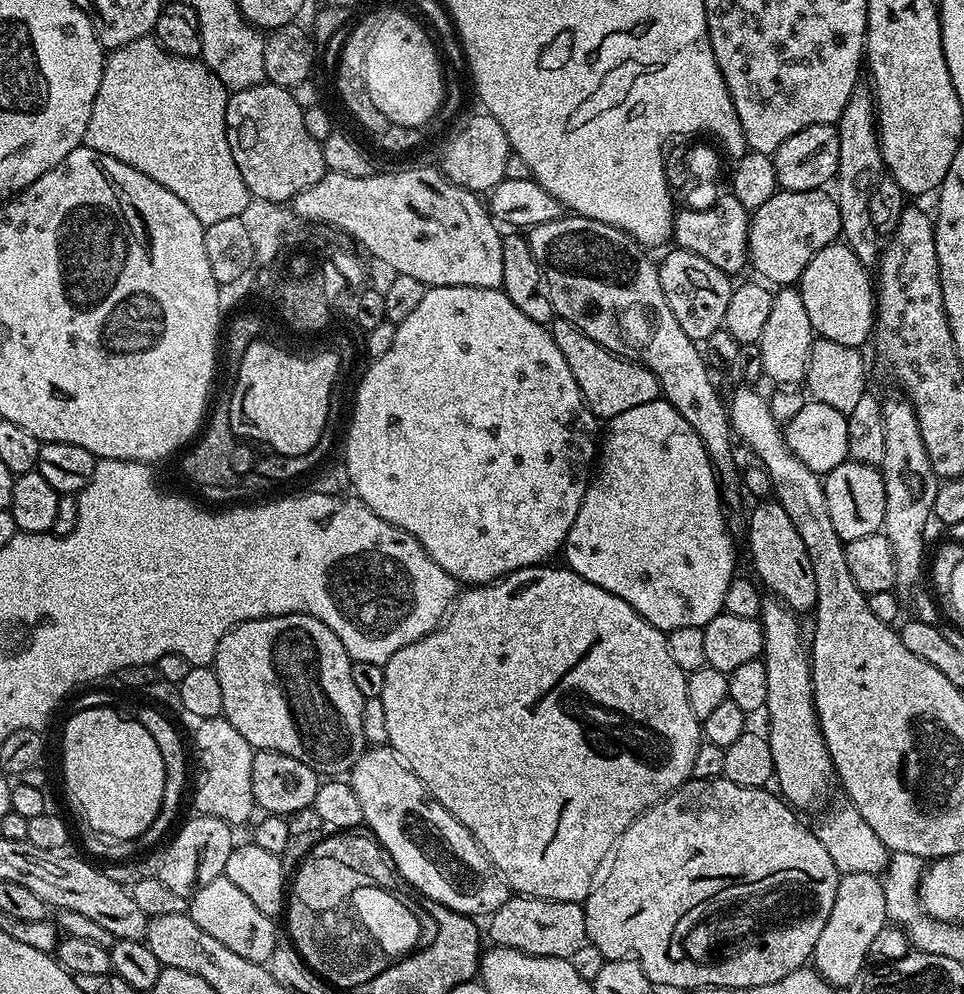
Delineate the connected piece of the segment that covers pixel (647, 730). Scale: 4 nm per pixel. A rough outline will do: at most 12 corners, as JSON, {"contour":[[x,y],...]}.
{"contour":[[567,566],[384,665],[387,747],[521,896],[587,900],[702,724]]}

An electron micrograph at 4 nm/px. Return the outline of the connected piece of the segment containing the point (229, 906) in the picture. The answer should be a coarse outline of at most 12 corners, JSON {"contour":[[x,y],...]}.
{"contour":[[230,878],[193,892],[198,930],[267,965],[277,921]]}

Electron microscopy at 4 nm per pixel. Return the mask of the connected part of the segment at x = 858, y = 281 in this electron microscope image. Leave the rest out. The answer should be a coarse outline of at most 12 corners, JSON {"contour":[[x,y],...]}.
{"contour":[[846,243],[818,250],[798,291],[819,339],[858,349],[874,280]]}

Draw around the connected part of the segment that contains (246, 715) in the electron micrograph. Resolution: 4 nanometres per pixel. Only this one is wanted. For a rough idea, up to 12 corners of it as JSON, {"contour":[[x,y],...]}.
{"contour":[[242,622],[214,667],[253,750],[321,777],[366,750],[365,698],[334,630]]}

